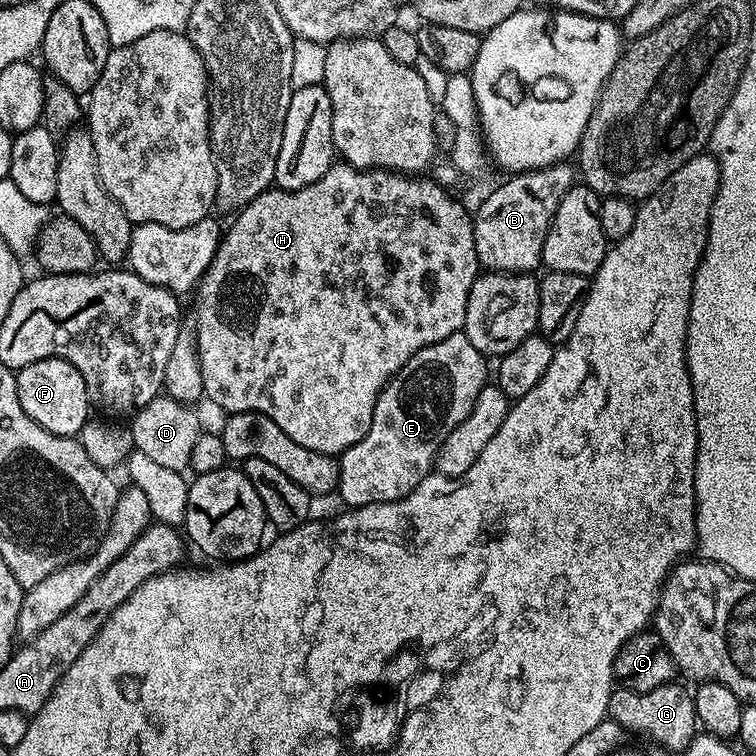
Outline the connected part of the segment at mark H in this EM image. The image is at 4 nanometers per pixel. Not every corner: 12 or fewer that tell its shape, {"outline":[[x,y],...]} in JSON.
{"outline":[[333,164],[235,213],[194,292],[203,395],[366,438],[463,329],[473,213]]}

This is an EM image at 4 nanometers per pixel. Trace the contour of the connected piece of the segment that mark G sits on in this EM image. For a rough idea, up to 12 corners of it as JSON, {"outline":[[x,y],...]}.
{"outline":[[676,682],[617,687],[615,724],[683,753],[698,734],[692,696]]}

